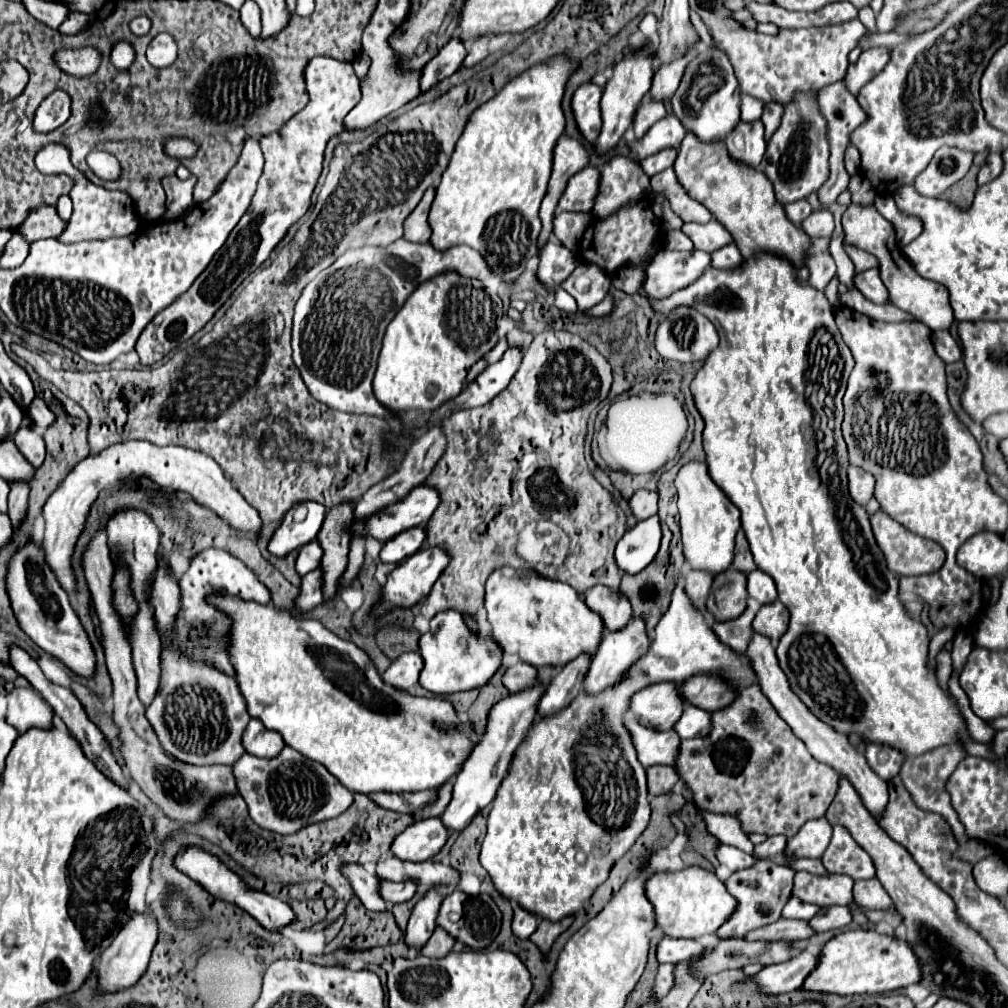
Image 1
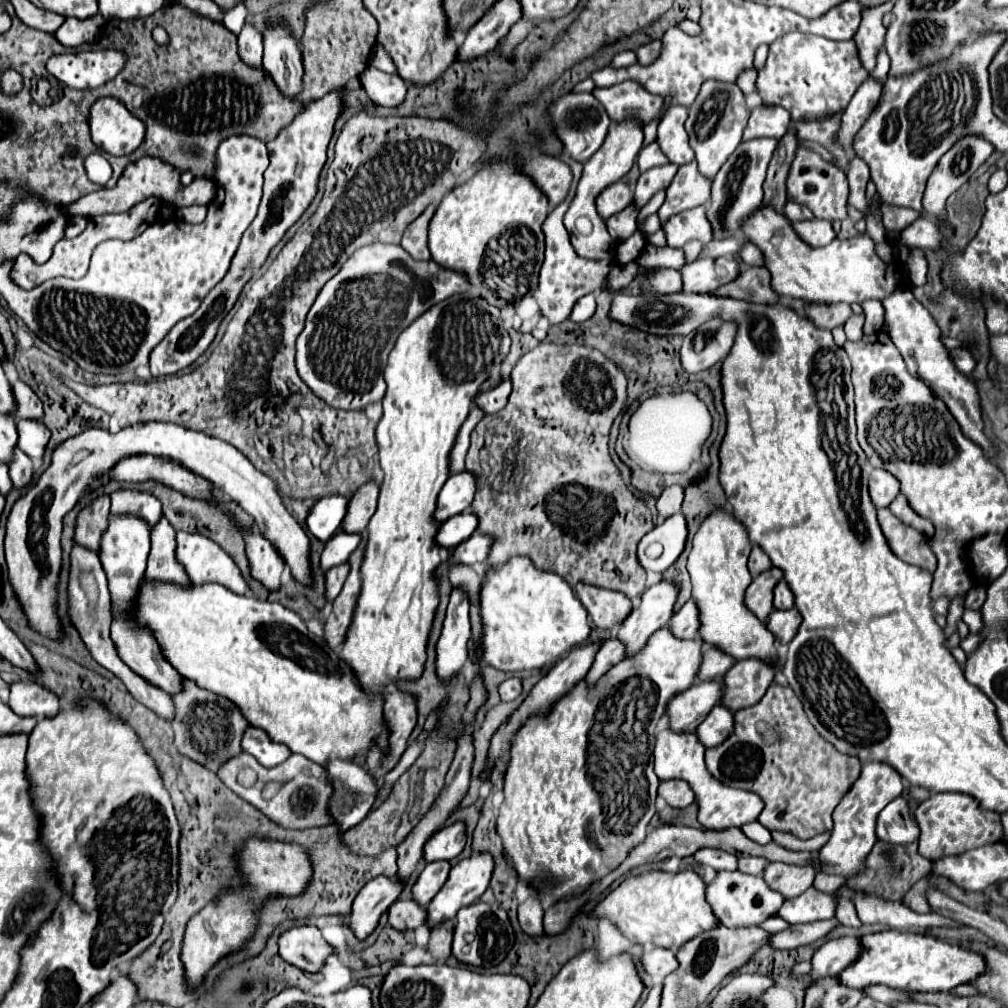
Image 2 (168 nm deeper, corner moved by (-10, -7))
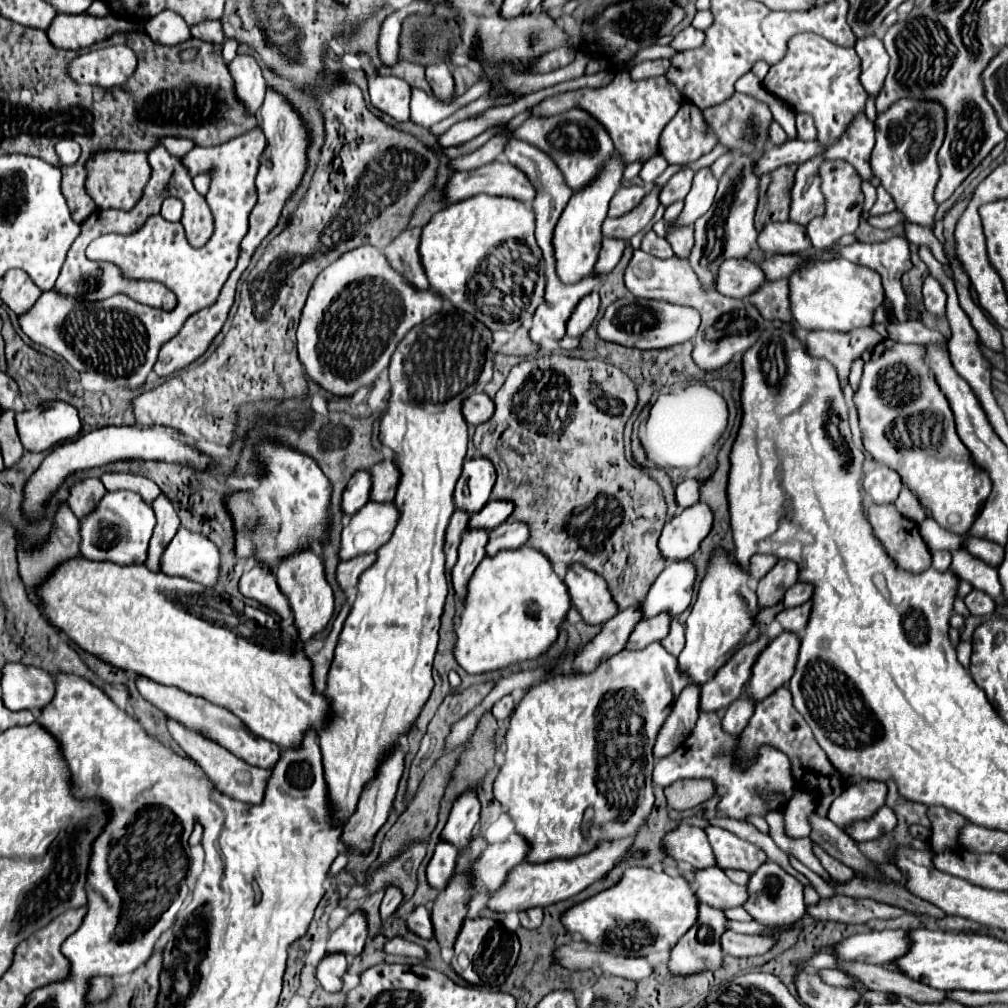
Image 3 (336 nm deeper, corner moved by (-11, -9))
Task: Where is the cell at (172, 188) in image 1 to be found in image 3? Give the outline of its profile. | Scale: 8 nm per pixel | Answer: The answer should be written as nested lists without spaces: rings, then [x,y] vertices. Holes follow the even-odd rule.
[[[98,153],[96,159],[90,159],[88,167],[94,171],[88,177],[86,189],[98,209],[130,211],[130,207],[140,201],[146,181],[150,179],[150,165],[146,153]]]

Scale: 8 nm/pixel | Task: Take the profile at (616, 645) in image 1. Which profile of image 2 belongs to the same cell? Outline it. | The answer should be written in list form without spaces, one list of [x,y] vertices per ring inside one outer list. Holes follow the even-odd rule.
[[[659,581],[645,589],[641,595],[641,603],[633,607],[629,617],[621,623],[617,637],[627,647],[627,657],[641,651],[647,639],[661,627],[665,627],[673,615],[673,607],[677,603],[679,585],[673,581]]]

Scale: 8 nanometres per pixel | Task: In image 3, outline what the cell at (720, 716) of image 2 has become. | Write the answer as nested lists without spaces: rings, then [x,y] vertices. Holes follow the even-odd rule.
[[[748,697],[736,699],[724,713],[722,713],[722,729],[730,735],[740,735],[742,729],[746,727],[750,715],[754,711],[754,701]]]

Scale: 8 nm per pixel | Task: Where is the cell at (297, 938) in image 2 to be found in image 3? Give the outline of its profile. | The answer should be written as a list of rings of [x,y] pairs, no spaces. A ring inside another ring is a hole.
[[[326,953],[316,965],[316,979],[326,991],[342,989],[342,975],[346,971],[346,957],[342,953]]]

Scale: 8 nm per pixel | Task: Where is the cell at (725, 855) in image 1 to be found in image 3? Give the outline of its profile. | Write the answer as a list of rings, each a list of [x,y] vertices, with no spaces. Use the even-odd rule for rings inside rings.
[[[678,825],[664,841],[668,855],[676,861],[686,861],[696,869],[706,869],[716,865],[716,857],[706,839],[704,829],[692,825]]]

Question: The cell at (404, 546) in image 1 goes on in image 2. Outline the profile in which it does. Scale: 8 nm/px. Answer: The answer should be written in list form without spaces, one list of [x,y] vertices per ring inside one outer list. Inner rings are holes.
[[[461,513],[461,515],[455,515],[451,519],[447,519],[439,533],[437,533],[437,543],[443,547],[443,549],[449,549],[449,547],[457,547],[461,541],[467,541],[477,529],[477,517],[475,513]]]

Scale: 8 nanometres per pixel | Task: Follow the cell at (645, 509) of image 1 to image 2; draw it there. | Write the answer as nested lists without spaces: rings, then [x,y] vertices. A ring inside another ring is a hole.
[[[671,485],[665,487],[665,491],[661,493],[661,497],[657,499],[657,511],[661,519],[667,519],[675,513],[681,511],[681,499],[685,497],[685,489],[681,485]]]

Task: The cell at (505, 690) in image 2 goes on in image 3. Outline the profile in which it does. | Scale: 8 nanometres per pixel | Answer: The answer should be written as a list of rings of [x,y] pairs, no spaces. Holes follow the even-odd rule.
[[[504,695],[500,701],[496,701],[494,703],[494,707],[492,707],[492,713],[494,713],[494,717],[498,719],[498,721],[506,721],[510,715],[512,715],[512,711],[514,711],[514,699],[512,699],[512,695]]]

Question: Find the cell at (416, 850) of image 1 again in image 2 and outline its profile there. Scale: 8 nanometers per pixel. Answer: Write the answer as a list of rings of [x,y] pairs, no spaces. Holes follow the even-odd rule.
[[[457,821],[449,827],[443,827],[433,837],[429,837],[429,841],[423,847],[423,857],[429,863],[431,861],[451,861],[463,851],[465,841],[467,841],[465,823]]]

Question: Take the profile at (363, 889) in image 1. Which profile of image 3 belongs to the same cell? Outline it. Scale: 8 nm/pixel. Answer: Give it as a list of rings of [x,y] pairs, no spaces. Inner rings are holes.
[[[418,905],[408,917],[406,927],[410,933],[416,933],[418,937],[430,939],[432,937],[432,923],[430,923],[430,911],[424,905]]]

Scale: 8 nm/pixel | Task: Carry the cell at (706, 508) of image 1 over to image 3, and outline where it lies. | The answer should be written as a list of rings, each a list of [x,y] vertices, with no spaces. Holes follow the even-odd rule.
[[[724,547],[712,549],[696,603],[686,619],[686,647],[678,657],[682,671],[690,673],[690,681],[704,685],[708,679],[712,679],[716,671],[740,649],[742,641],[756,625],[754,615],[758,613],[758,601],[756,593],[748,587],[748,579],[750,573],[736,563],[736,559]]]

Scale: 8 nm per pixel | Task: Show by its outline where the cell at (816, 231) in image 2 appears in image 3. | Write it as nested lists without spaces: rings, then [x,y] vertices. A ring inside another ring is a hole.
[[[792,221],[768,223],[758,235],[758,245],[766,255],[774,255],[774,253],[802,255],[808,249],[812,249],[806,227],[792,223]]]

